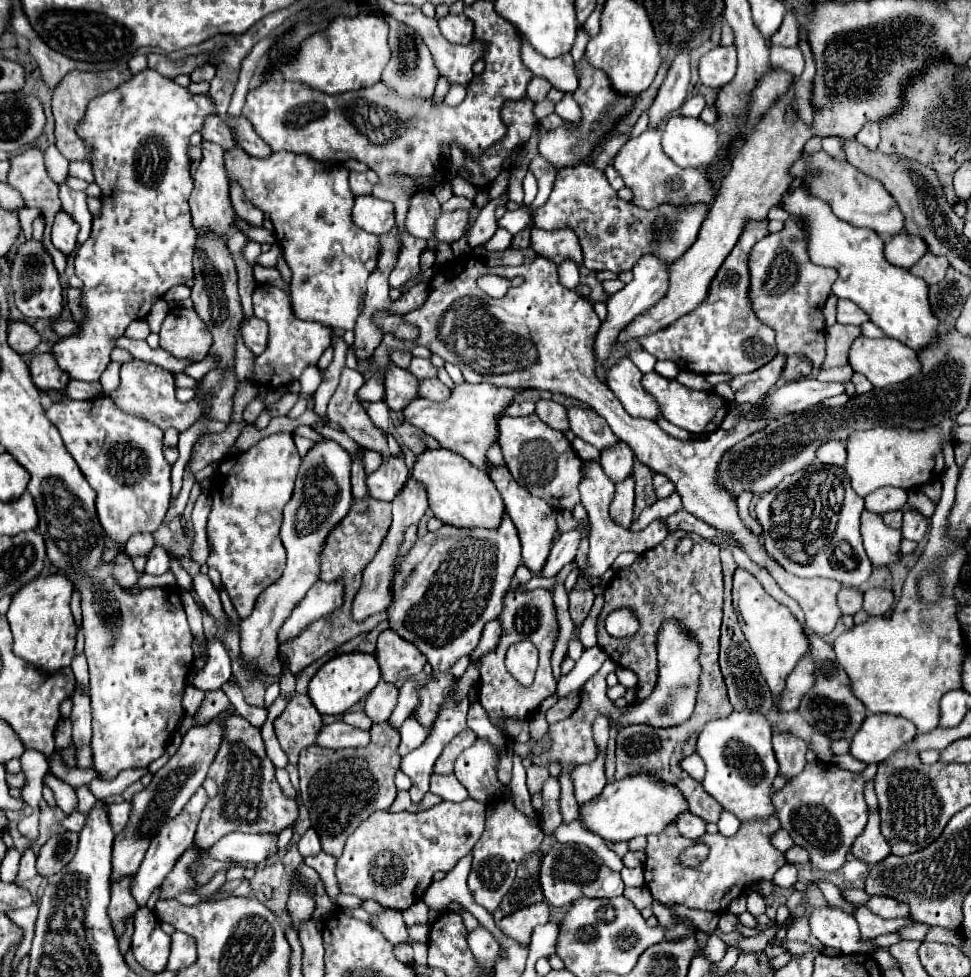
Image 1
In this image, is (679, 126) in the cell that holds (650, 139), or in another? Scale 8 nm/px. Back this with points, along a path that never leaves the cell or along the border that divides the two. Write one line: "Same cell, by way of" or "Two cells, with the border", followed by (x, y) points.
Two cells, with the border (662, 128), (663, 134), (661, 146), (663, 152), (676, 165), (679, 165), (684, 169), (700, 168), (712, 165)

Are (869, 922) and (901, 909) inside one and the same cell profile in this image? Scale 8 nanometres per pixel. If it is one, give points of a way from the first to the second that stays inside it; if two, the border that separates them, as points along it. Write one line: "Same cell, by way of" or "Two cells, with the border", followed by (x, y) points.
Two cells, with the border (865, 906), (868, 909), (870, 909), (870, 911), (876, 913), (876, 915), (879, 915), (880, 917), (886, 919), (908, 918)

